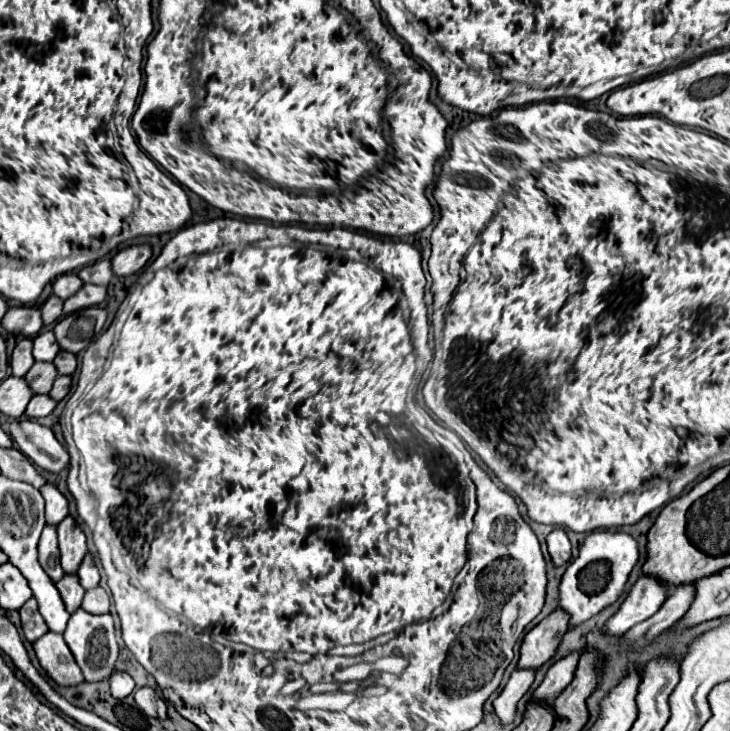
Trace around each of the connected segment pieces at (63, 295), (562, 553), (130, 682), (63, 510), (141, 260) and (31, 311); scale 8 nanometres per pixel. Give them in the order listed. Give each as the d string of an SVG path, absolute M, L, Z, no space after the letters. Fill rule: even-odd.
M66 273L56 277L56 281L52 283L52 293L60 299L68 299L72 293L76 293L82 287L82 281L74 275L74 273Z
M554 529L546 537L546 545L548 545L548 553L552 557L552 563L556 567L562 567L570 561L570 541L568 541L564 529Z
M116 671L116 673L112 675L110 691L112 691L112 695L114 695L116 699L124 699L124 697L132 695L132 693L134 693L134 687L136 687L136 683L134 683L134 679L132 679L128 673Z
M46 483L44 489L40 489L40 493L46 499L46 523L48 525L58 525L68 515L66 497L50 483Z
M132 245L126 247L122 251L118 251L112 257L112 273L118 277L126 277L126 275L134 275L138 273L146 261L150 259L150 247L148 245Z
M10 307L2 319L2 327L16 337L32 339L42 331L44 325L40 321L38 309L34 309L34 307Z

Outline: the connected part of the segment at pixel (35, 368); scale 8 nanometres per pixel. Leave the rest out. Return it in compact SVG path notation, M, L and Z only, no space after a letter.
M34 363L30 367L30 371L24 375L28 387L32 389L32 393L48 393L48 389L52 389L52 381L56 379L56 369L52 363Z

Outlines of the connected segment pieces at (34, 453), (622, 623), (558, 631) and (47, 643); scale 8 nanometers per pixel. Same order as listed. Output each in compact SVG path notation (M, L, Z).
M22 417L10 423L8 433L16 447L40 469L60 473L68 465L68 451L56 441L50 427Z
M642 575L628 593L628 597L624 599L624 603L620 605L620 609L604 623L602 631L610 637L624 635L636 623L642 623L644 619L652 617L666 601L666 597L668 597L668 589L664 589L660 581Z
M556 609L542 623L538 623L522 641L518 669L540 669L556 655L556 649L566 633L568 613Z
M46 633L34 643L34 651L42 669L60 687L76 687L84 681L80 667L72 661L72 653L68 653L68 647L64 645L62 635Z

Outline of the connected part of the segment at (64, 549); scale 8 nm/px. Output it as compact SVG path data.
M70 515L56 527L56 531L58 531L58 543L60 543L62 569L68 575L76 575L80 561L86 555L86 537Z

